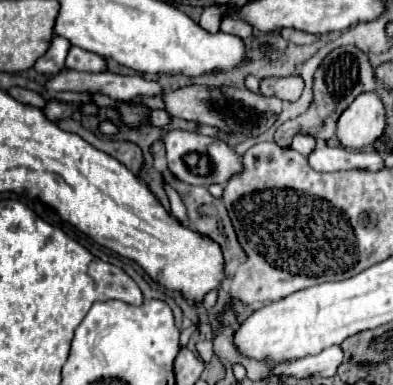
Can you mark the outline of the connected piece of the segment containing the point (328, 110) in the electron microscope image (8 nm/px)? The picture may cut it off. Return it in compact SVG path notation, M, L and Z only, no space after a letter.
M341 46L331 50L313 76L313 102L301 116L283 122L275 132L275 142L283 148L291 146L291 138L295 134L311 134L319 140L329 140L335 134L337 116L359 96L361 92L373 92L377 88L377 80L373 76L371 62L365 52L357 46Z

